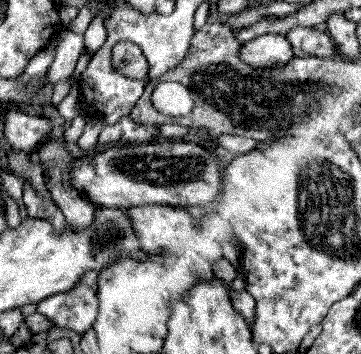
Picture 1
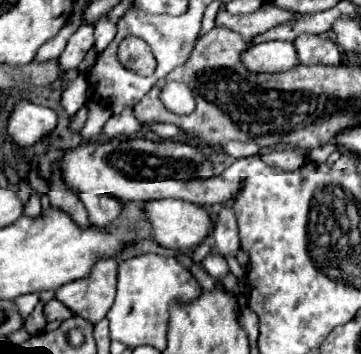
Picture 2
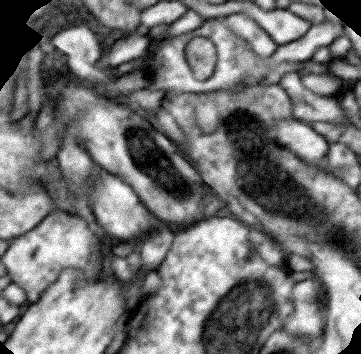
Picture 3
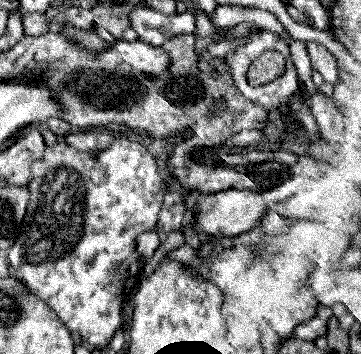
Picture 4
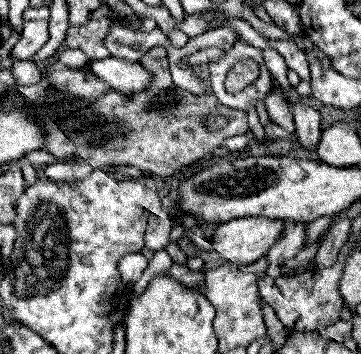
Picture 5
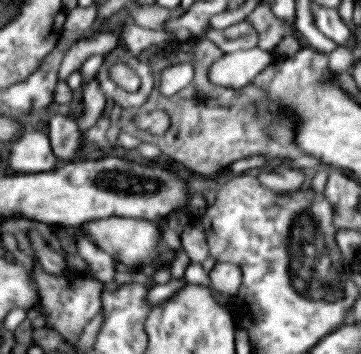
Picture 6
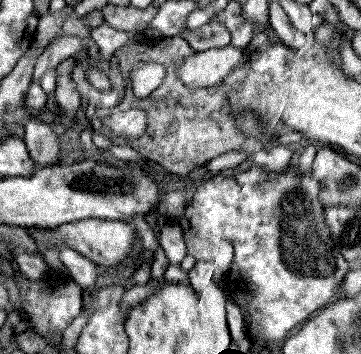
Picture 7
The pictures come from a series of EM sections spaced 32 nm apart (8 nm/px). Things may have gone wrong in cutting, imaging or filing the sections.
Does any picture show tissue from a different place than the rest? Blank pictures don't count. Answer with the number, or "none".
none

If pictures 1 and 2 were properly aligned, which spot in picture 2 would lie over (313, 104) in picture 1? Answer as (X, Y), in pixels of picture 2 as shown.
(315, 112)

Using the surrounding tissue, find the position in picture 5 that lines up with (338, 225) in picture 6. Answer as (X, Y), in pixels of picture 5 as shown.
(14, 222)

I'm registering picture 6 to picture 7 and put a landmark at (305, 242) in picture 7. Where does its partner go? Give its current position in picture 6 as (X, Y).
(315, 267)

